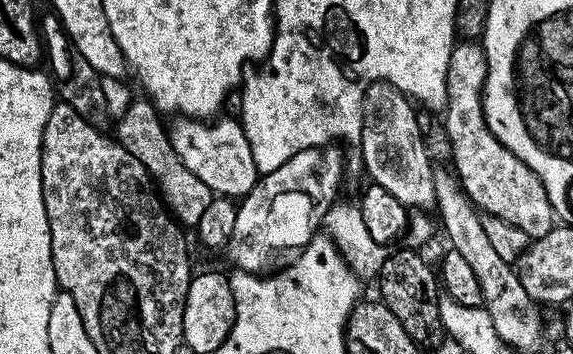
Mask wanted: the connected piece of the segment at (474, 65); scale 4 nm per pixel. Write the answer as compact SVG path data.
M461 40L454 45L451 60L447 64L445 134L449 137L449 150L453 153L455 177L466 197L478 211L486 210L489 218L499 220L527 232L531 239L539 239L555 226L555 211L549 203L543 184L500 142L487 128L481 96L485 93L485 77L488 65L485 51L476 41Z

